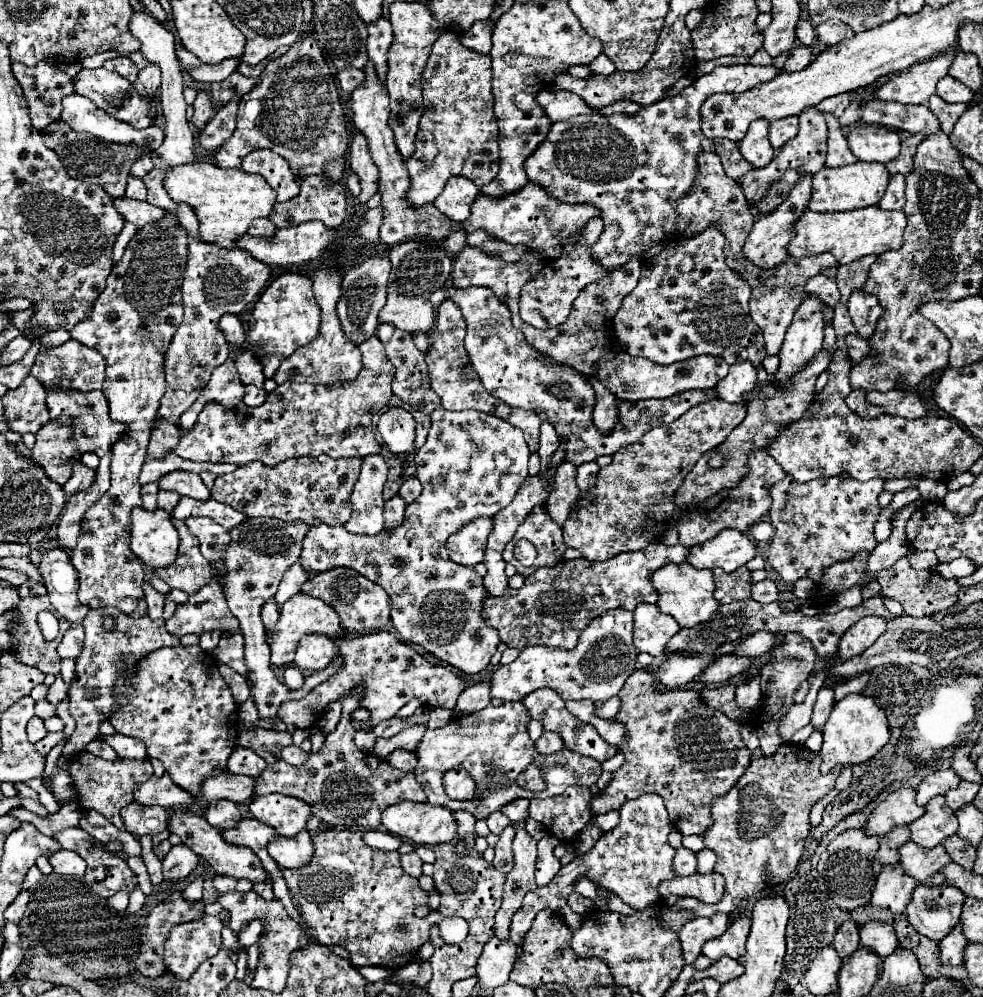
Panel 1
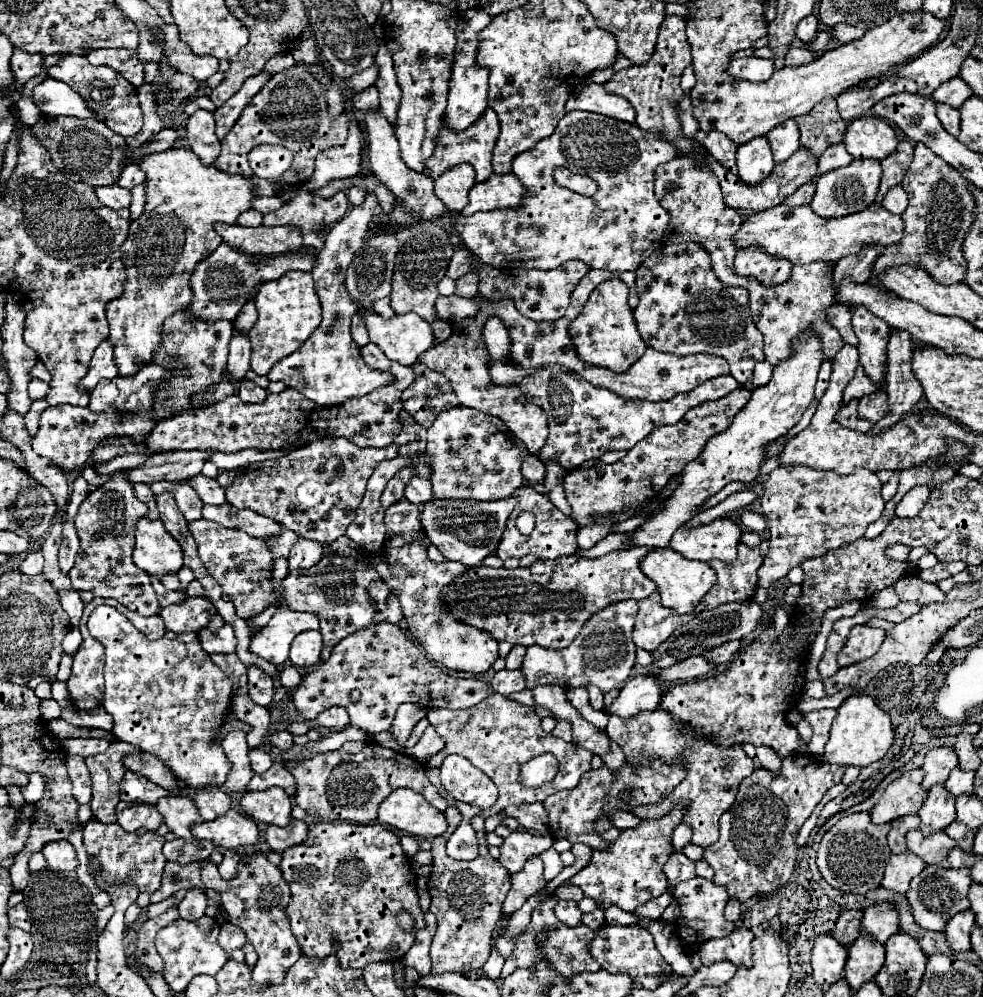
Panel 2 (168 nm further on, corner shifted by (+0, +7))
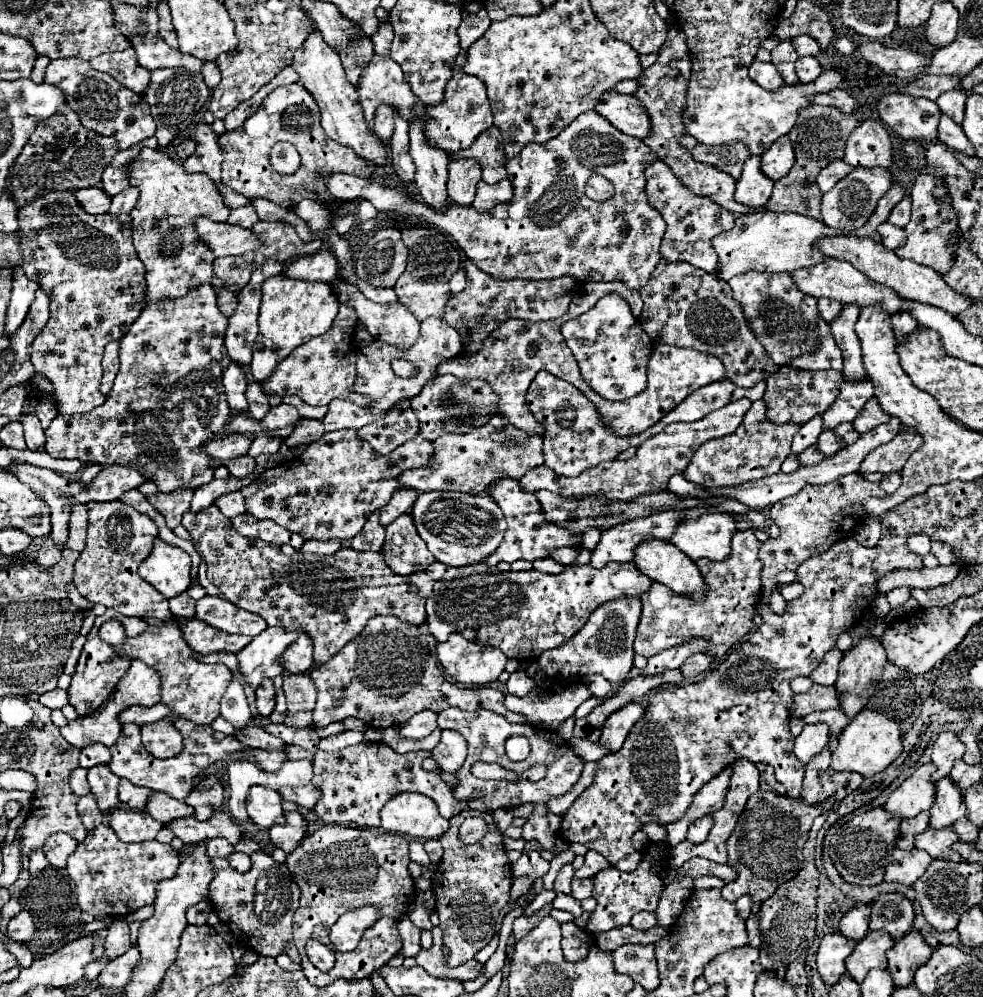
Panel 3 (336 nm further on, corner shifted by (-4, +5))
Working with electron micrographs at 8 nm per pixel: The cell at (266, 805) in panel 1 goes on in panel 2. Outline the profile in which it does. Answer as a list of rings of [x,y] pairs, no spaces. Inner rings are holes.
[[[269,788],[263,792],[247,792],[241,798],[241,808],[253,820],[287,826],[291,822],[291,798],[281,788]]]

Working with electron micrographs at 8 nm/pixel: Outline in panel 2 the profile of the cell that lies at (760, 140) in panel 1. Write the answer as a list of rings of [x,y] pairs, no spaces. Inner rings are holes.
[[[767,136],[753,138],[749,140],[749,144],[741,144],[737,150],[737,166],[739,178],[747,184],[757,184],[767,178],[775,166]]]

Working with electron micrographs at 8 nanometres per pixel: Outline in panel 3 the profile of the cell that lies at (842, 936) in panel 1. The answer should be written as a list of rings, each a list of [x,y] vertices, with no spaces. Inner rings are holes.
[[[861,904],[859,908],[851,908],[839,924],[839,932],[851,940],[861,940],[869,932],[869,914],[871,906]]]

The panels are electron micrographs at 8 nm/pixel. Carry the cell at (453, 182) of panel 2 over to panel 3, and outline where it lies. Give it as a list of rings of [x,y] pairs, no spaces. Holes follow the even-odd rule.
[[[459,158],[449,162],[449,180],[447,180],[449,200],[455,204],[469,206],[475,198],[479,180],[481,180],[481,166],[477,160]]]

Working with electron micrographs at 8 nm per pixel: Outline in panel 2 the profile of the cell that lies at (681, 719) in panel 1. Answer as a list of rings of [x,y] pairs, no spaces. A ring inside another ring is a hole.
[[[659,708],[653,712],[645,710],[641,714],[635,714],[633,718],[609,714],[609,724],[605,732],[613,742],[617,742],[623,748],[627,764],[631,764],[633,768],[647,766],[651,760],[663,760],[667,764],[685,766],[685,778],[681,780],[681,784],[653,806],[633,806],[629,790],[623,790],[621,804],[625,806],[625,810],[637,814],[641,819],[653,819],[668,814],[675,806],[675,802],[687,802],[683,822],[693,828],[691,842],[699,844],[701,848],[707,848],[719,838],[719,816],[733,804],[741,780],[755,770],[755,762],[743,752],[741,746],[723,748],[709,736],[695,732],[681,720],[673,720],[673,716],[667,714],[667,710]]]

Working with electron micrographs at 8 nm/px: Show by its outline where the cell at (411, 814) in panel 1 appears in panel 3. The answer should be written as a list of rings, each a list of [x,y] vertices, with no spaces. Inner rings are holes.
[[[397,794],[381,810],[381,828],[413,838],[439,838],[449,830],[449,820],[437,812],[437,804],[423,794]]]

